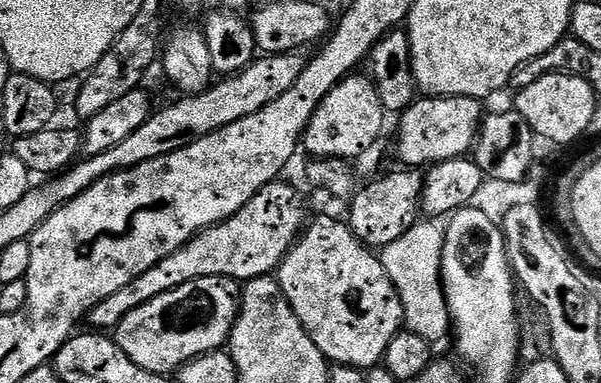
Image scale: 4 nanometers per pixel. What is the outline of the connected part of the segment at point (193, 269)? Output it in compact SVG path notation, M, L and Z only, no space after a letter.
M276 180L261 188L261 192L257 192L241 212L202 230L177 252L153 264L149 272L141 272L133 284L125 284L125 288L113 292L113 296L105 296L105 300L87 313L86 325L91 325L88 327L95 332L114 331L133 308L141 308L141 304L149 304L149 300L165 296L165 292L181 288L181 284L189 284L198 278L234 278L244 283L250 278L274 275L305 226L303 202L298 192L283 181Z

